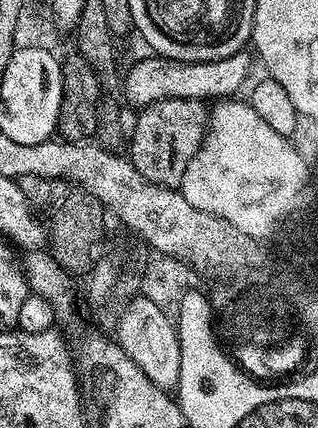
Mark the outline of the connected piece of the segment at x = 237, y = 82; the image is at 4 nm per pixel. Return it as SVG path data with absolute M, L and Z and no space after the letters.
M239 50L236 54L224 53L222 56L211 56L208 62L182 62L182 57L161 58L150 56L143 58L131 71L125 74L125 98L135 108L153 104L166 98L198 98L200 100L227 100L243 86L243 81L251 74L252 55Z

